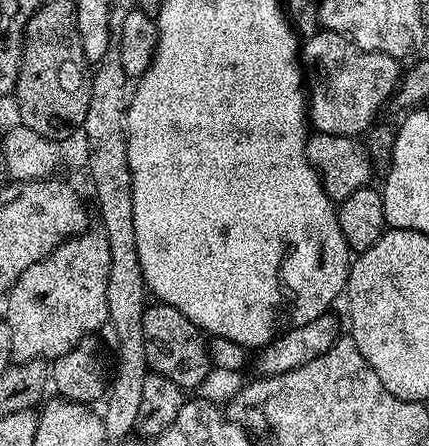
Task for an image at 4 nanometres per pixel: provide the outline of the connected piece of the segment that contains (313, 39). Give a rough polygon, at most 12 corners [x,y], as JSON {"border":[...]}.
{"border":[[323,28],[302,42],[308,120],[356,138],[402,66]]}

